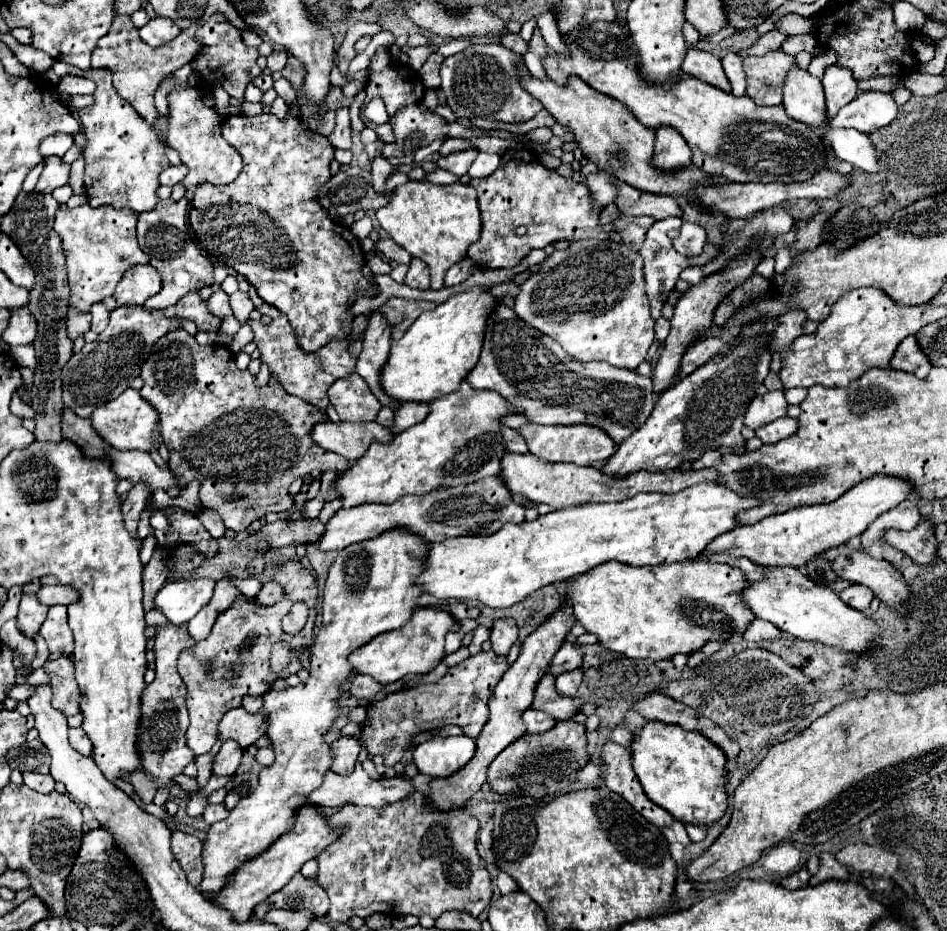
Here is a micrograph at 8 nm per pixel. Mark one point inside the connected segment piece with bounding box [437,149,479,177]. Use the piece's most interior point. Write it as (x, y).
(458, 163)

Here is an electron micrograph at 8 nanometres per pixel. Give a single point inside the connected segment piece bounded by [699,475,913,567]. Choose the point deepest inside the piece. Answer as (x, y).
(793, 538)

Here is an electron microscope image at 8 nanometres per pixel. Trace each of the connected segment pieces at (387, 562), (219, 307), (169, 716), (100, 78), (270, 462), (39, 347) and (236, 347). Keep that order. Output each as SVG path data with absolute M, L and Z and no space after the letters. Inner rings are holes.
M395 529L391 533L383 533L375 539L363 541L363 543L355 543L345 547L343 551L339 551L337 559L333 561L331 569L329 569L329 577L323 589L323 621L319 627L319 633L313 639L311 645L311 667L309 667L309 679L305 683L299 683L295 687L285 687L285 689L271 689L269 693L263 695L265 705L263 709L267 709L269 713L269 729L267 729L267 737L273 743L273 751L275 751L275 763L269 767L263 767L259 773L259 785L247 795L243 797L237 807L229 813L227 819L213 823L207 831L207 839L203 843L203 881L199 885L199 891L203 893L205 899L211 901L211 897L215 899L219 895L219 891L229 883L229 877L247 861L251 861L251 857L257 857L259 853L267 851L281 835L285 835L291 825L295 823L295 815L297 811L307 803L307 797L311 791L315 791L317 787L321 787L325 773L331 769L331 745L325 743L325 735L329 733L331 725L335 723L335 719L341 715L341 707L339 707L339 697L341 697L341 685L347 683L347 679L353 675L353 665L349 663L349 655L367 645L373 637L385 633L385 631L393 631L403 627L415 607L417 607L417 599L421 595L419 585L415 583L415 577L425 569L427 563L427 551L429 551L429 543L423 541L421 537L415 537L413 533L407 533L405 529Z
M215 291L215 293L209 297L207 305L209 305L211 313L213 313L213 315L217 315L217 317L221 317L221 319L223 319L223 317L227 317L227 315L231 315L229 295L227 295L225 291Z
M167 623L157 631L155 637L155 681L143 691L143 721L139 731L139 753L143 755L143 771L149 773L157 783L167 785L175 775L181 775L183 769L195 759L187 757L187 739L185 731L189 727L189 715L185 707L187 687L177 673L177 657L181 649L195 645L193 637L187 631L187 625Z
M91 69L83 73L83 77L91 77L97 83L95 105L79 109L77 115L81 119L83 133L87 137L85 147L85 189L91 207L129 207L141 211L155 209L159 203L159 173L169 167L169 159L165 155L165 143L159 133L143 119L135 109L117 95L111 85L111 71L107 69Z
M171 331L163 337L163 341L159 341L155 355L143 363L141 377L145 381L141 397L149 401L161 417L161 437L171 453L169 469L177 473L181 489L185 489L185 485L193 479L203 483L199 491L203 507L215 509L223 517L227 529L239 533L271 511L279 513L293 509L293 495L289 493L289 487L297 477L309 477L313 471L325 473L329 469L345 473L349 467L345 457L319 449L319 445L311 439L313 427L319 421L327 421L327 413L321 413L303 399L285 393L277 377L271 377L265 387L257 387L255 375L237 369L235 355L225 345L215 343L201 347L187 331ZM223 493L235 493L239 499L227 503L221 497Z
M19 193L11 213L3 217L1 231L9 235L19 251L27 257L31 267L35 269L35 285L29 297L29 311L37 319L37 339L35 339L35 353L37 353L37 369L35 369L35 385L33 385L33 403L35 409L35 439L37 441L53 441L59 443L61 437L61 369L73 355L73 341L69 341L65 333L65 313L69 305L69 285L67 285L67 269L65 269L65 253L61 245L61 237L53 229L55 211L59 203L53 195L45 193Z
M243 325L241 329L239 329L239 333L235 335L235 339L233 339L233 343L229 345L229 349L233 351L233 353L239 353L247 343L251 343L253 341L253 331L251 331L251 327L249 325Z

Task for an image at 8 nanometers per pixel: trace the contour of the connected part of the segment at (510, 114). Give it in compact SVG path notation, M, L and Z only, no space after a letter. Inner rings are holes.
M499 43L471 45L443 61L441 89L457 117L485 117L505 123L525 123L543 109L543 103L523 89L521 75L525 73L529 71L523 57L511 49Z

